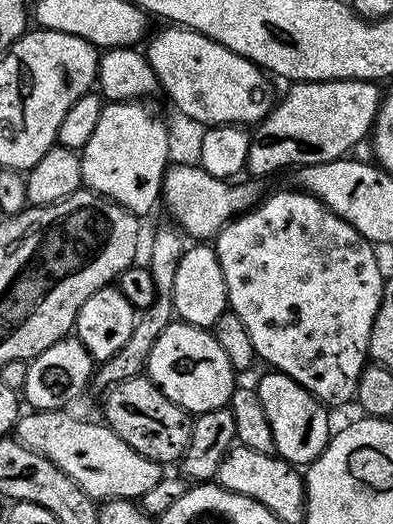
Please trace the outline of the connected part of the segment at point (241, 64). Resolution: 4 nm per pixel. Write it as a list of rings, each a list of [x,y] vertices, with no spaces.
[[[163,28],[167,29],[161,30],[155,38],[152,36],[146,42],[145,56],[157,75],[159,89],[167,92],[168,99],[189,120],[200,121],[203,127],[251,127],[271,112],[273,101],[263,94],[269,77],[258,65],[192,29]]]

